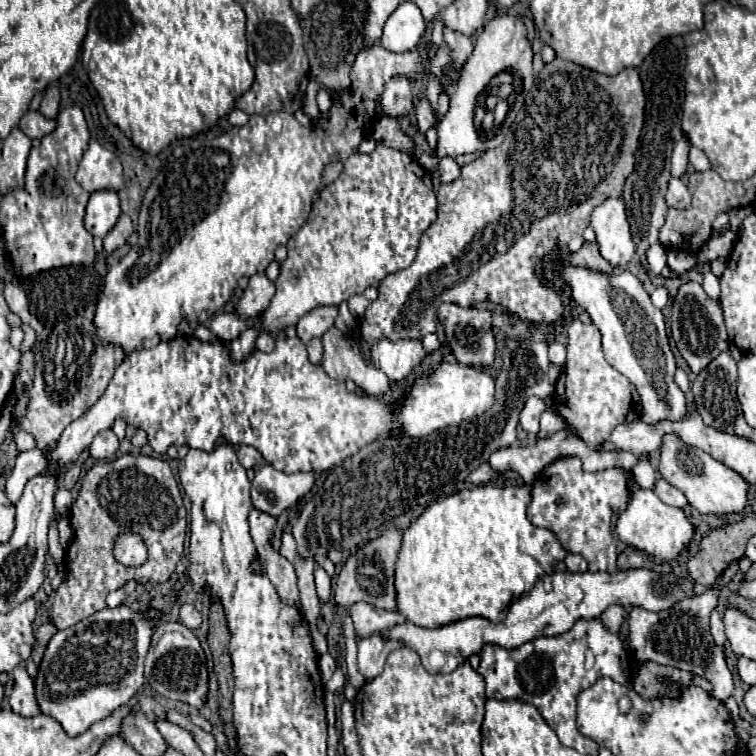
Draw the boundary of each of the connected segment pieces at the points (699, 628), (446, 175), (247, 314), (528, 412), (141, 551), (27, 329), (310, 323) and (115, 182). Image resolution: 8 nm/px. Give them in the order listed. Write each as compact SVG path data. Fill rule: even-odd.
M719 580L719 584L713 586L709 592L683 598L663 612L649 612L639 606L633 608L629 612L629 644L631 644L633 656L639 662L651 660L657 664L673 666L673 668L687 670L707 678L713 684L713 698L719 702L725 702L735 688L733 674L727 668L723 648L715 644L709 632L709 614L717 606L717 594L721 586L723 586L723 580Z
M443 158L437 166L437 172L439 172L441 184L451 184L453 180L459 178L459 166L453 158Z
M265 274L251 276L249 286L237 304L237 314L241 318L255 318L255 316L263 314L269 308L273 294L275 294L273 280L269 280Z
M537 396L528 398L525 401L521 414L519 414L519 426L523 430L527 430L527 432L537 434L537 430L539 430L539 416L545 410L547 410L547 404L545 404L543 398L537 398Z
M119 532L115 536L113 556L119 564L127 568L139 568L147 562L147 544L137 532Z
M23 326L23 332L25 332L25 338L23 338L23 344L21 344L21 354L23 352L27 352L27 350L31 350L33 346L35 346L35 342L37 342L37 332L31 328L31 326Z
M323 306L317 310L311 310L297 322L297 336L303 342L309 342L315 336L323 336L335 322L337 316L337 306Z
M89 140L89 148L83 152L75 180L87 190L119 190L123 186L123 168L119 158L103 148L97 140Z

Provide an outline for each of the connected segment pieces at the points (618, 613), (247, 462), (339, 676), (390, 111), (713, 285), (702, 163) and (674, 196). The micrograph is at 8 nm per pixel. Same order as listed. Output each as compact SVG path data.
M609 606L605 610L605 614L601 614L601 622L613 630L613 632L619 632L621 624L623 624L623 616L625 616L625 610L621 606Z
M237 446L237 458L245 468L255 468L263 456L253 446Z
M339 666L339 668L337 668L337 672L331 676L331 680L327 682L327 690L329 690L329 692L335 692L335 690L339 690L339 688L345 684L345 680L347 680L347 676L345 676L345 670Z
M393 76L383 90L381 96L383 108L387 116L399 118L399 116L409 116L413 112L413 92L407 76Z
M705 272L705 292L707 292L707 296L713 298L713 300L717 300L719 294L721 294L721 290L719 290L719 280L717 280L717 276L713 276L711 272Z
M691 146L689 160L691 160L691 166L693 166L695 170L699 170L699 172L703 172L703 170L709 170L709 168L711 168L711 164L709 164L709 160L707 160L705 152L703 152L703 150L699 150L699 148L695 148L695 146Z
M679 178L669 180L669 190L665 194L665 202L667 202L667 206L673 206L673 208L689 206L691 198L689 198L689 192L687 192L687 186L683 184L683 180L679 180Z

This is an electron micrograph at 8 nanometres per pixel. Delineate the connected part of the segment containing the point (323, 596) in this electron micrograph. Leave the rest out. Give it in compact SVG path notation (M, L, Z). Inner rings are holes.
M321 566L315 568L315 590L317 590L317 596L321 602L329 602L333 598L331 576Z

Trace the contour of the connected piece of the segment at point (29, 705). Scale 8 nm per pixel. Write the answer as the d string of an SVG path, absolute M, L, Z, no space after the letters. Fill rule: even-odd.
M19 664L13 670L13 678L15 678L15 686L9 696L9 704L11 704L13 712L17 712L21 716L37 716L39 710L37 710L37 702L35 702L33 678L29 676L25 664Z

